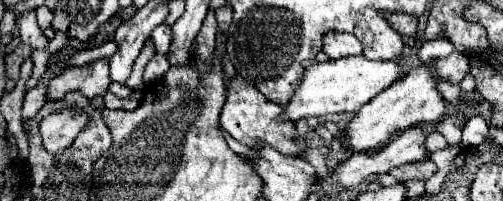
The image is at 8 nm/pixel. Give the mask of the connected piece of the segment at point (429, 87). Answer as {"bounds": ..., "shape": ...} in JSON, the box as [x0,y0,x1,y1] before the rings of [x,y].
{"bounds":[346,52,470,152],"shape":[[[452,52],[446,58],[436,58],[434,66],[422,64],[412,68],[410,74],[396,80],[390,88],[386,88],[386,92],[380,92],[374,100],[370,100],[370,104],[364,104],[356,112],[356,116],[348,126],[348,140],[346,140],[348,148],[366,152],[386,142],[394,132],[400,132],[408,126],[422,124],[422,122],[438,122],[444,116],[444,108],[446,108],[438,84],[444,80],[452,86],[460,86],[464,76],[468,74],[468,68],[470,68],[470,60],[462,52]]]}

